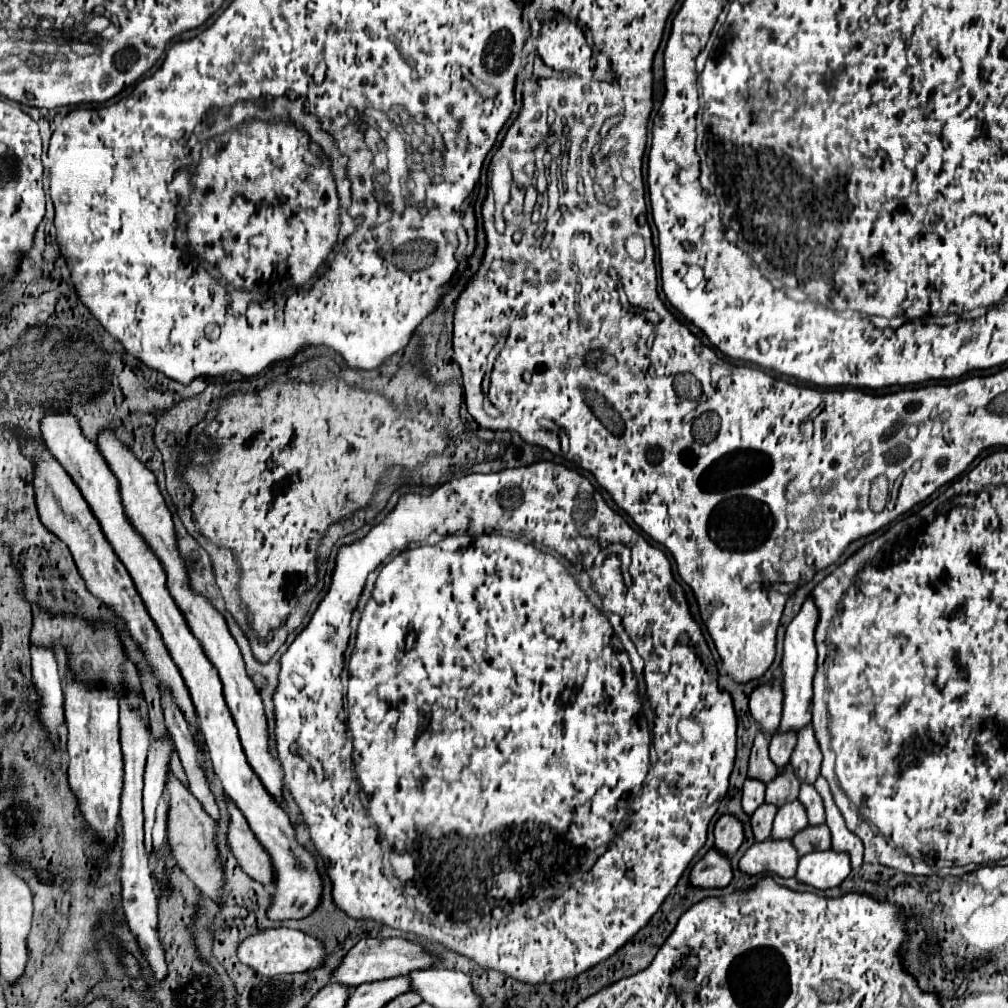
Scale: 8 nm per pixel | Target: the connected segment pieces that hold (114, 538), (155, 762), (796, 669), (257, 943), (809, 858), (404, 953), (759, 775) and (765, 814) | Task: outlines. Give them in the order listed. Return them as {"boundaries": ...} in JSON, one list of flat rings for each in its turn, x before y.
{"boundaries":[[[47,414,41,420,41,432,43,432,43,440,45,440,49,452,59,460,59,464,65,468,65,472,79,486,79,490,85,496,85,500,89,502,95,518,99,520,101,530,103,530,105,538,109,540,113,552,117,554,117,558,125,564,127,572,131,574,135,588,137,588,139,596,143,598,143,604,145,604,149,616,153,618,155,626,159,628,163,642,165,642,173,662,177,664,177,668,185,680,185,686,189,688,191,700,197,710,199,728,201,728,203,740,209,750,213,770,215,770,217,778,221,780,225,794,243,812,253,834,257,836,259,844,267,850,267,854,273,862,273,894,269,898,267,916,271,920,305,918,307,914,311,914,317,908,319,898,321,898,321,880,319,880,319,874,315,868,315,858,295,842,293,826,289,822,285,808,265,790,265,786,261,784,261,780,249,766,243,746,237,736,235,722,229,714,229,708,225,706,219,674,217,674,217,670,213,670,213,664,205,658,201,644,197,642,197,638,193,638,181,610,177,608,175,600,171,598,171,594,165,586,163,564,149,550,149,546,137,534,137,530,133,530,129,526,129,520,125,518,125,512,121,510,121,496,117,494,117,480,113,478,113,472,109,470,105,458,99,454,97,446,93,446,93,442,89,442,81,434,81,428,77,426,77,422,73,422,73,418,65,416,65,414]],[[153,740,149,746,147,766,145,766,145,788,143,788,143,808,145,808,145,826,153,828,155,808,163,794,165,778,169,772,169,756,173,744,167,740]],[[809,594,799,614,787,626,785,634,785,652,783,652,783,718,781,730,799,730,801,726,811,722,811,698,813,698,813,676,817,670,817,646,815,646,815,628,817,628,817,604]],[[265,928,265,930,257,930,255,934,251,934,239,942,237,958,241,964,257,970,259,974,275,976,275,974,293,974,293,972,305,972,305,970,317,968,323,964,325,954,323,954,321,942,301,930]],[[815,850,799,860,797,880,815,888,839,886,851,872,849,854,837,850]],[[365,938,359,940,341,960,341,964,331,972,331,978,343,986,359,986,365,982,375,982,393,976,405,976,409,970,421,970,435,964,435,958,425,954,421,946,403,938]],[[757,730,751,750,751,760,749,760,749,778,769,782,775,774,777,774,777,766,769,758,769,736]],[[763,802,751,816,751,824,753,824,753,834,755,840,765,840,771,836,771,828,773,828,773,818,777,814,777,806]]]}

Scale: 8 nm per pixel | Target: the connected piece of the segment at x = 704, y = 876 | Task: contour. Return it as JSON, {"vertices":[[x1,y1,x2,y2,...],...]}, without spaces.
{"vertices":[[711,848,691,870,691,884,699,888,723,888,733,880,729,856]]}

